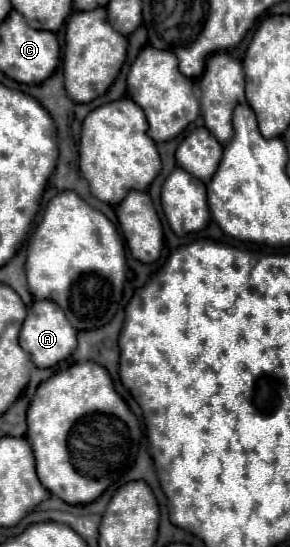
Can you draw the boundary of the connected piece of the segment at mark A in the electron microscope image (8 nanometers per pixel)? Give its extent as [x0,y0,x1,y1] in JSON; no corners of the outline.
[20,300,76,368]

